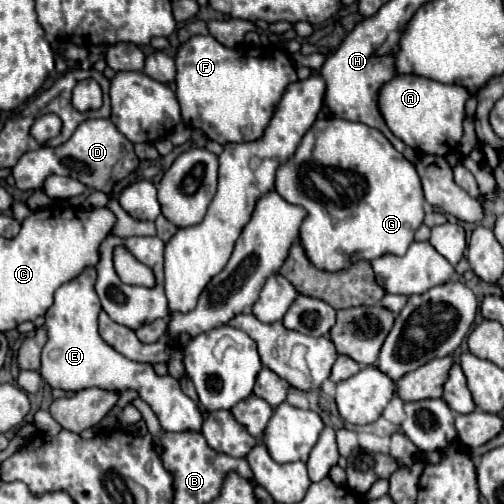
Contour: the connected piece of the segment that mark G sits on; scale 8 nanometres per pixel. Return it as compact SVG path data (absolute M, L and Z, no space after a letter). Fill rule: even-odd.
M322 118L312 124L294 158L280 166L276 192L290 204L300 204L308 210L308 218L300 228L300 240L312 264L328 272L344 270L358 258L374 260L382 254L404 256L414 242L414 232L424 220L424 192L414 164L408 162L380 130L340 118Z

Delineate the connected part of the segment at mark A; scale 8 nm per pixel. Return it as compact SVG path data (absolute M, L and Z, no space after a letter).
M400 74L392 78L388 84L382 86L378 106L388 124L388 128L410 148L446 156L448 152L456 150L462 138L462 122L464 122L464 104L468 100L468 90L462 86L448 86L424 76L416 74Z

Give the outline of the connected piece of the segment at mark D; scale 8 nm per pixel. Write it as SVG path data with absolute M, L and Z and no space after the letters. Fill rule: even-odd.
M92 118L92 120L82 122L64 144L60 144L56 148L46 146L46 148L34 150L34 152L26 152L18 160L16 168L12 168L12 176L16 170L16 186L20 190L40 190L46 176L60 174L60 176L70 176L70 178L82 182L90 190L110 194L114 184L118 180L126 178L136 168L138 168L138 158L134 154L132 142L122 132L118 132L118 128L110 120L106 120L106 118L94 120Z

